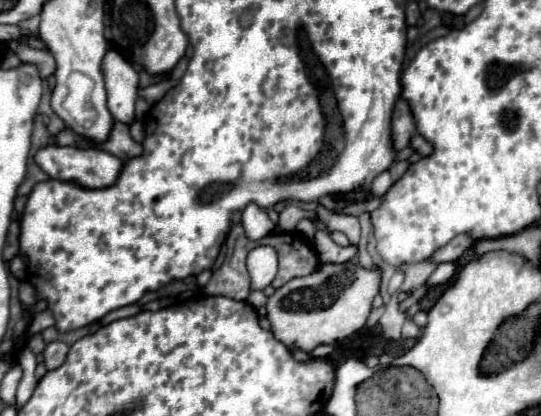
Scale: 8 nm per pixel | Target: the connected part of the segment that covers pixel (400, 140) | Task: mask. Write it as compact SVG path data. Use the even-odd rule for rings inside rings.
M399 99L393 111L393 147L397 151L401 151L403 147L407 147L411 143L411 139L417 135L417 125L415 125L415 117L411 113L411 107L405 99Z

